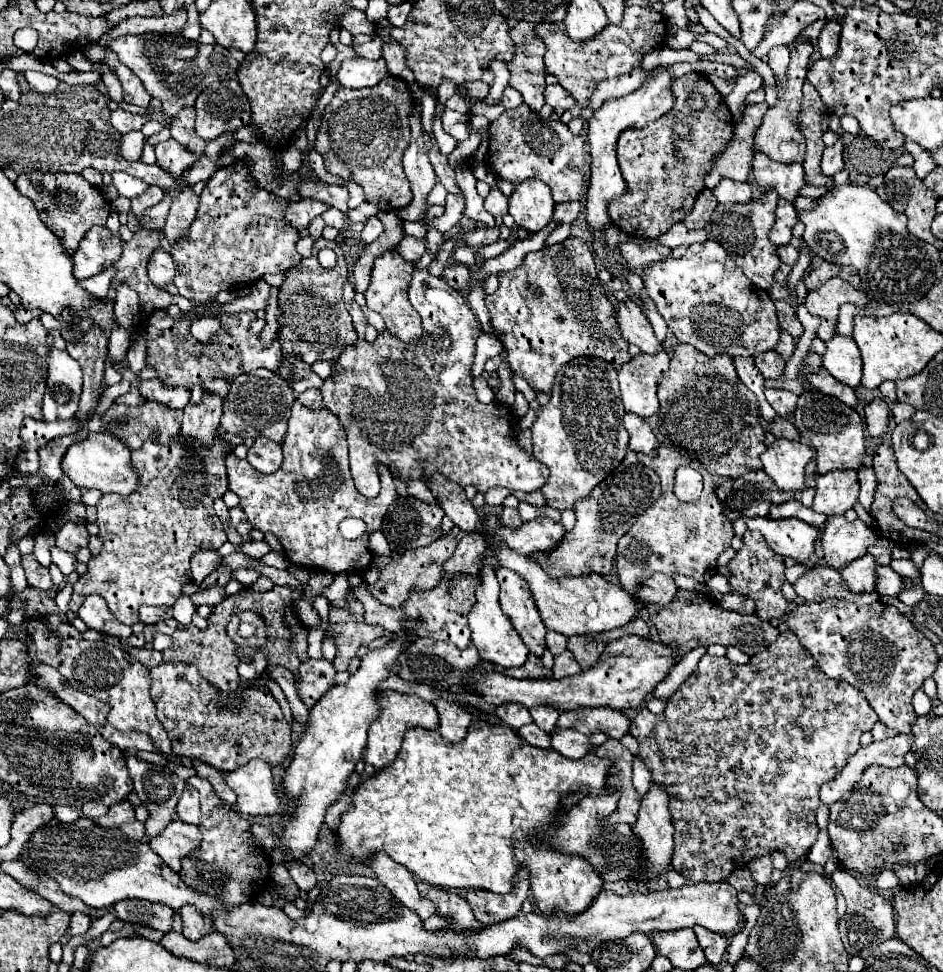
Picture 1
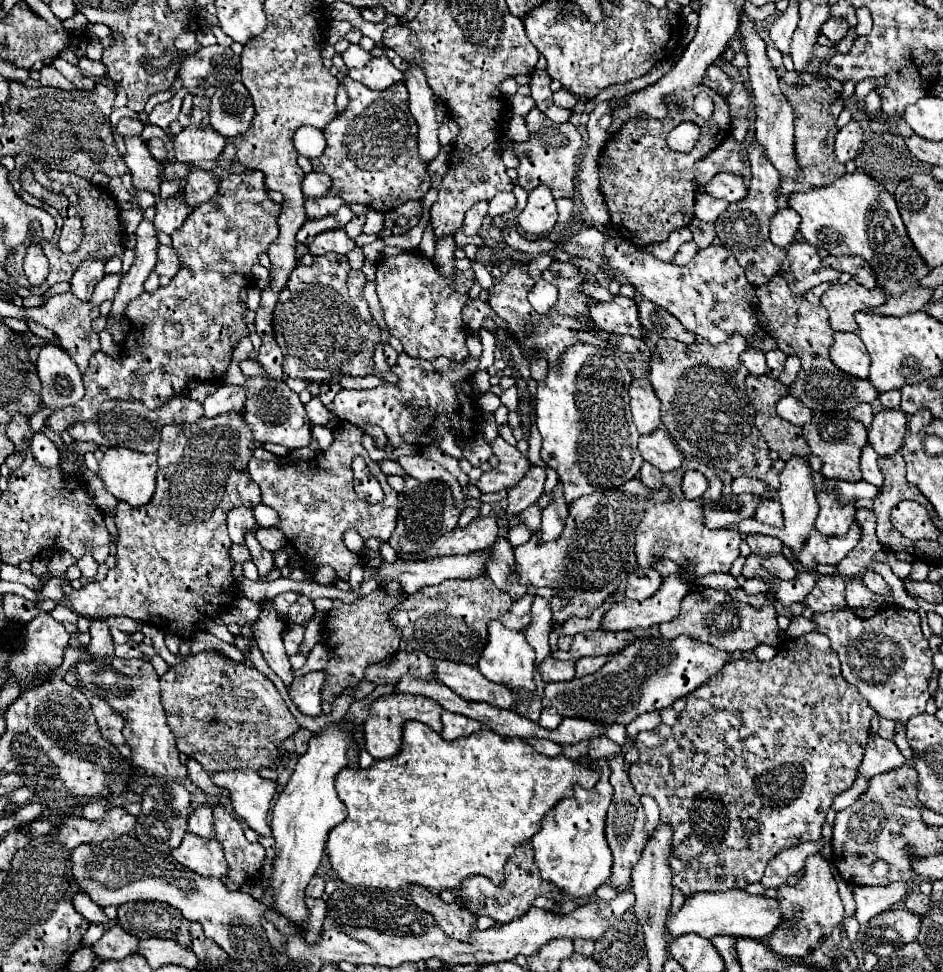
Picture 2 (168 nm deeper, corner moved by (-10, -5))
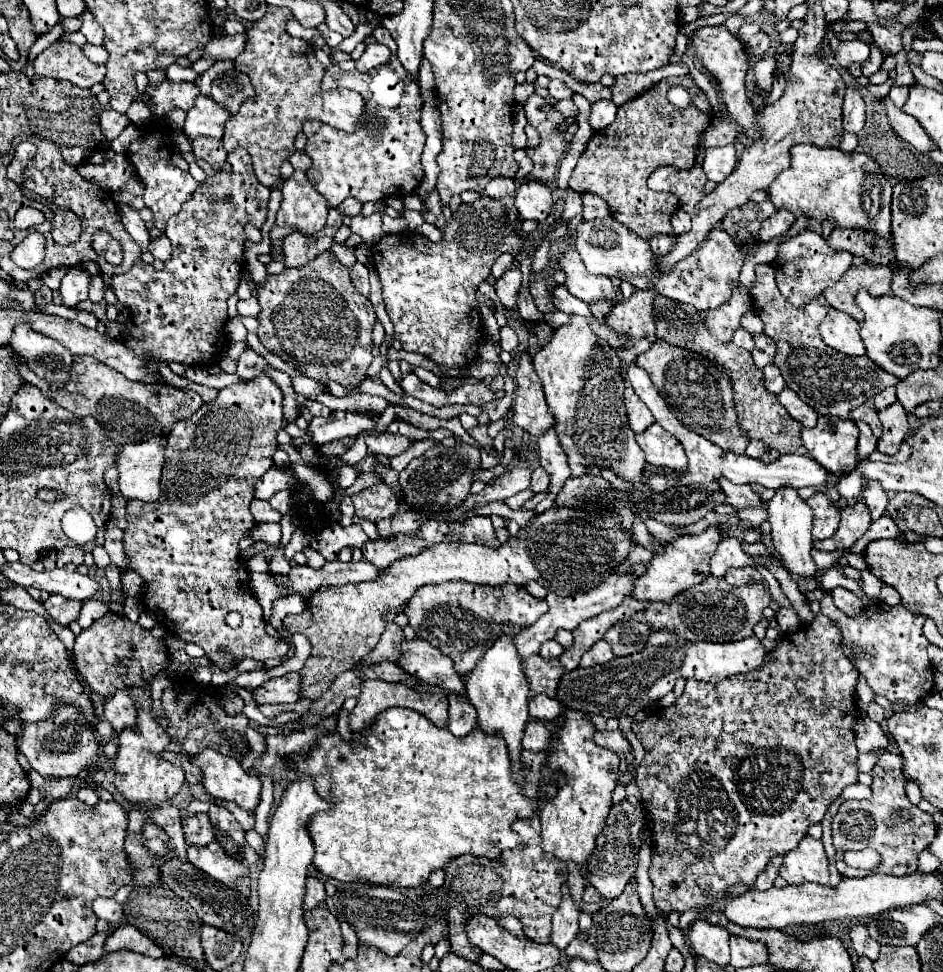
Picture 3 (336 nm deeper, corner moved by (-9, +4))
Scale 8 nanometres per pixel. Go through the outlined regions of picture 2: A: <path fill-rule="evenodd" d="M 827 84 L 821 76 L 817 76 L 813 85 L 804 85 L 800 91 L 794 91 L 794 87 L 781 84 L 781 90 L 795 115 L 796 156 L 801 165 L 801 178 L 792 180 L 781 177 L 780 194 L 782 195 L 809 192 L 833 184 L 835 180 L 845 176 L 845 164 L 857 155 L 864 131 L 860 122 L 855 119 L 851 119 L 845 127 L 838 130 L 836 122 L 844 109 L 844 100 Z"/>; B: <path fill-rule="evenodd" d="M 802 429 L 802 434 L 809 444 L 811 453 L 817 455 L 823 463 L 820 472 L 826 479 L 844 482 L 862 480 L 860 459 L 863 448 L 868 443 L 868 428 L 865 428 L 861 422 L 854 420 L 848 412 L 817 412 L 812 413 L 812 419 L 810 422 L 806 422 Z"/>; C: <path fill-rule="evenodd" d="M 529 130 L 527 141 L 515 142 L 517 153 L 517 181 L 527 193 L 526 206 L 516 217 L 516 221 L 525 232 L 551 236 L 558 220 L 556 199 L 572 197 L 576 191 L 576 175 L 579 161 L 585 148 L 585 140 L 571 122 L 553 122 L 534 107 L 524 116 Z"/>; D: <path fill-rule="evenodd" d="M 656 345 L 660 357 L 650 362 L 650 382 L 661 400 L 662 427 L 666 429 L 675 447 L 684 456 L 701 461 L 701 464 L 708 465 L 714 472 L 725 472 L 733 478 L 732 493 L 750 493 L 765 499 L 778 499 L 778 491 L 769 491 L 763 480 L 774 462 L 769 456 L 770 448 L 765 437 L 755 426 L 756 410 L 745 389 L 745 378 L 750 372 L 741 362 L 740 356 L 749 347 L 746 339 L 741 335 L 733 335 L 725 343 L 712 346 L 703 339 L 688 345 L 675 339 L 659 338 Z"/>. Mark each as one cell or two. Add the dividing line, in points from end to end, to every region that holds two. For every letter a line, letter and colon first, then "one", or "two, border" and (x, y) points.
A: two, border (838, 130), (834, 137), (833, 154), (834, 158), (844, 165)
B: one
C: two, border (527, 193), (537, 185), (544, 184), (550, 189), (555, 199)
D: two, border (733, 479), (744, 475), (762, 480)

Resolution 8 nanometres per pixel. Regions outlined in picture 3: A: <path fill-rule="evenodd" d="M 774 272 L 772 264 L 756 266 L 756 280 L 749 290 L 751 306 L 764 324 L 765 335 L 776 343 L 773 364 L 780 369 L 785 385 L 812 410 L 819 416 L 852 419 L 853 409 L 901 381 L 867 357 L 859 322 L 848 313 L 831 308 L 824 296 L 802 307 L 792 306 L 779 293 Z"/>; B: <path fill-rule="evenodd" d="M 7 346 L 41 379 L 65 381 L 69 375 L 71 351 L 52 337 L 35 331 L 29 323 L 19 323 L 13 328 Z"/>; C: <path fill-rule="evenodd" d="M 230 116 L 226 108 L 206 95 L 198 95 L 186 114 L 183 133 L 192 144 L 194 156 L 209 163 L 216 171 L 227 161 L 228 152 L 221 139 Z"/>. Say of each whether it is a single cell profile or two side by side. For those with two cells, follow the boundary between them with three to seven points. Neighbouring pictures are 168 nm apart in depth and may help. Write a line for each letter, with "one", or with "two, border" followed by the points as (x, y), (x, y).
A: two, border (830, 307), (817, 327), (821, 338), (839, 352), (850, 355), (865, 355)
B: one
C: two, border (220, 140), (206, 135), (197, 135), (190, 141)

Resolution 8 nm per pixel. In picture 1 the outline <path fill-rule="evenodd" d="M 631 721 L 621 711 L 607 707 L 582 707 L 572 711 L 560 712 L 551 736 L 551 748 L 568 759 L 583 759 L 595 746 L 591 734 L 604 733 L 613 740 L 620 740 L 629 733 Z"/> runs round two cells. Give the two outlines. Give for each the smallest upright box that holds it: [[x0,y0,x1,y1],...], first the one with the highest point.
[[552,707,631,740],[550,729,595,759]]

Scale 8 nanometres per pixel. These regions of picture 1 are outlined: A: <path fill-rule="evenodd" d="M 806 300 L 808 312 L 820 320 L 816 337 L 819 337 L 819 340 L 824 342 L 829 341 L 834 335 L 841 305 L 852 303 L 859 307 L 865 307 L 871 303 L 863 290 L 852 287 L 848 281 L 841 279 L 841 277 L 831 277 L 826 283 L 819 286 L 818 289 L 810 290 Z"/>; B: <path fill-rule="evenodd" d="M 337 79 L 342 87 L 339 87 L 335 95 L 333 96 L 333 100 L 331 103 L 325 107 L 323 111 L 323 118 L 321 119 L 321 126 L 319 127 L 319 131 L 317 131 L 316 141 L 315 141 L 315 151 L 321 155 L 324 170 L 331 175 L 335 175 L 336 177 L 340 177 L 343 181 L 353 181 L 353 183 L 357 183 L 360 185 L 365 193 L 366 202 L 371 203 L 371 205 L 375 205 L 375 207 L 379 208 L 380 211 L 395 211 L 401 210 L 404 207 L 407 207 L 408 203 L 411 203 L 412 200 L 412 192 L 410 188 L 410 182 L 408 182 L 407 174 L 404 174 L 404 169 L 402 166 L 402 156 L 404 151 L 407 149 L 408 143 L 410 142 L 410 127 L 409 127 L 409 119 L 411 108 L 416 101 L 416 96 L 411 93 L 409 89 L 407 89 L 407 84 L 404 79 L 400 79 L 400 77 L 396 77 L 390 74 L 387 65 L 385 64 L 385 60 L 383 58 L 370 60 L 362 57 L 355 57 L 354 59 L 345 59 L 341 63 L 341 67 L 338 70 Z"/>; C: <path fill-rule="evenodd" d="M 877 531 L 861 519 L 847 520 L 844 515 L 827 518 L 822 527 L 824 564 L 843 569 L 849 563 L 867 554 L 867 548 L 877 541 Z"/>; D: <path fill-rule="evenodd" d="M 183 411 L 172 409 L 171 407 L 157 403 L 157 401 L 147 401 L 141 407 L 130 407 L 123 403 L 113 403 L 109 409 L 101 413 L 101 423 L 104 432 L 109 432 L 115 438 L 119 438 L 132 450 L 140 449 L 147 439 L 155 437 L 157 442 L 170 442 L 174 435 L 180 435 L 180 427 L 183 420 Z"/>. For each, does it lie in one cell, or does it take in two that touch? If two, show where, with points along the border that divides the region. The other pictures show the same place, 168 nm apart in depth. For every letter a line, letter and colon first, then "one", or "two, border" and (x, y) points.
A: one
B: two, border (390, 75), (387, 75), (370, 87), (342, 87)
C: one
D: one

